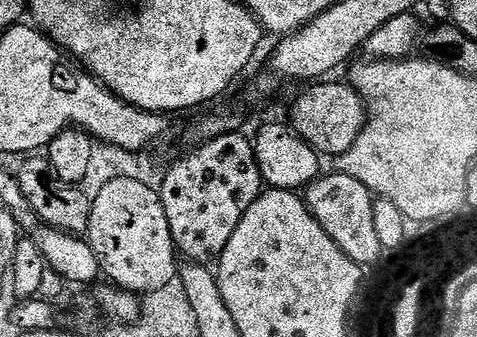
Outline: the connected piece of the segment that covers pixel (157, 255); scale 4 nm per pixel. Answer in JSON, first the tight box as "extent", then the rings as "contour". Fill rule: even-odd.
{"extent":[86,177,178,296],"contour":[[[126,177],[116,178],[106,184],[92,201],[90,224],[86,240],[99,258],[101,273],[121,290],[133,290],[137,295],[147,296],[155,290],[175,283],[178,278],[178,251],[170,236],[170,224],[162,205],[159,191]]]}

